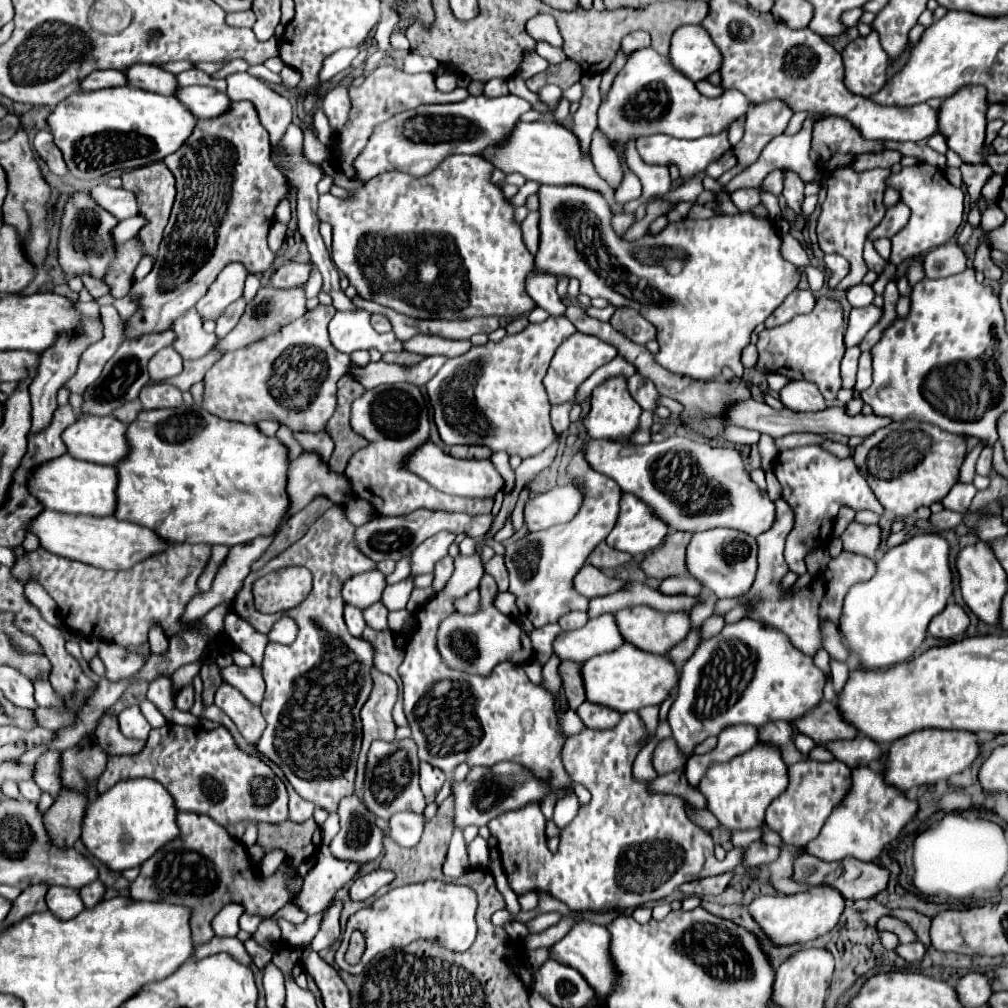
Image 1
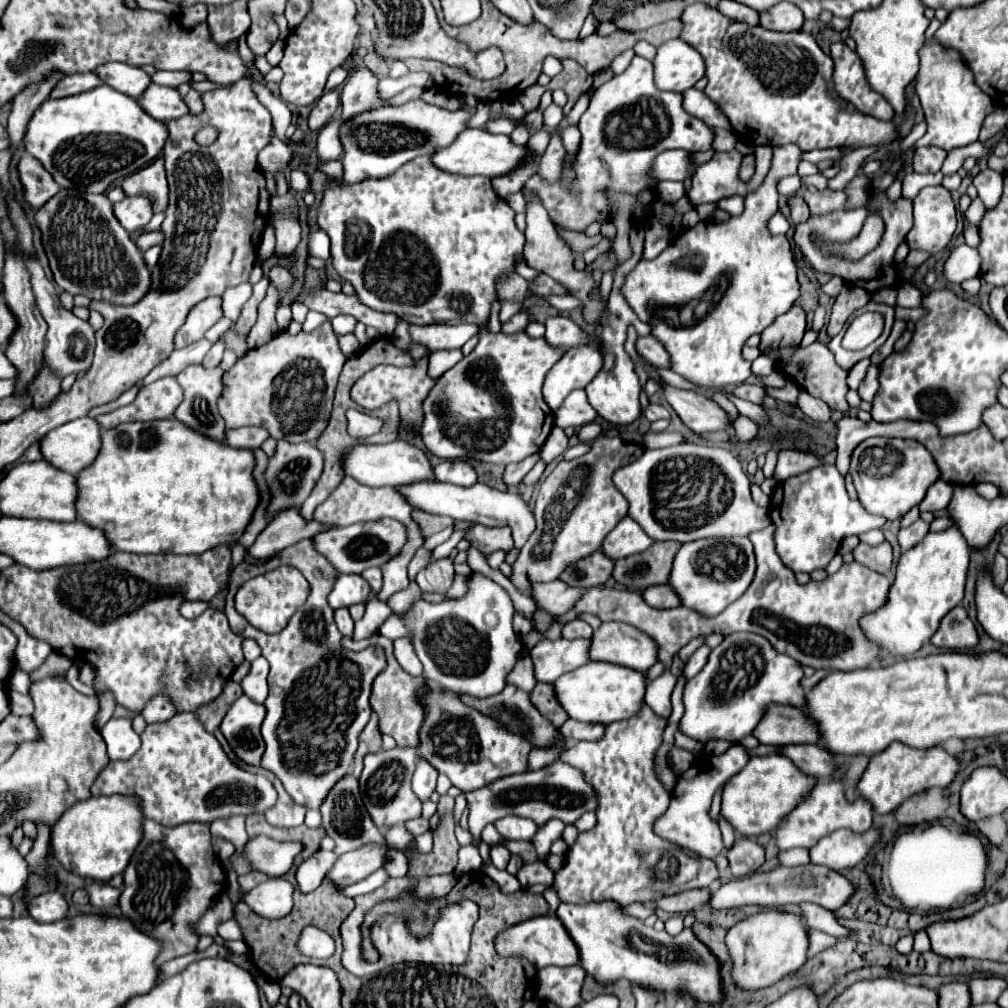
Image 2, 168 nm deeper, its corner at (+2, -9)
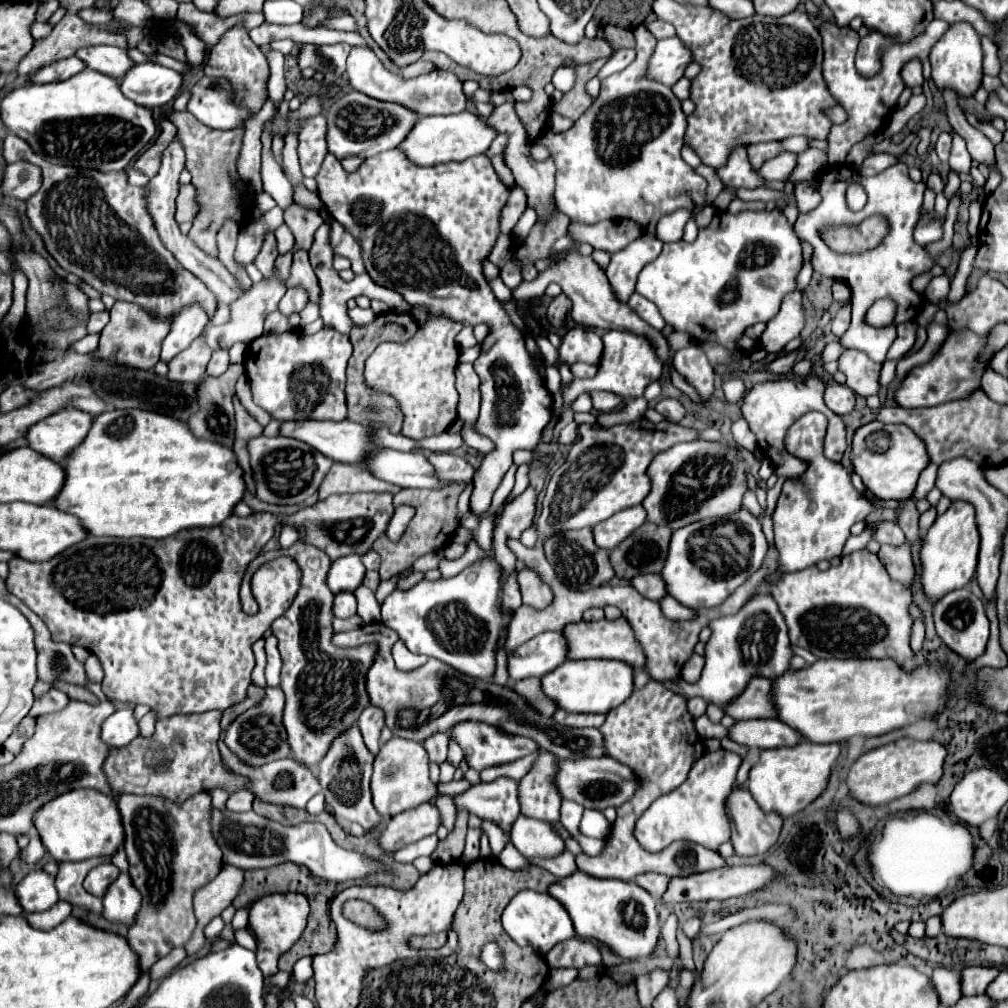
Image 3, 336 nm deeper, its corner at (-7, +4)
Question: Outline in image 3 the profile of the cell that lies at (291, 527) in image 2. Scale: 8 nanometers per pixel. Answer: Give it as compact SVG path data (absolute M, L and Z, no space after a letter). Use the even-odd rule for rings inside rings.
M282 524L282 530L280 530L280 546L282 548L288 548L292 546L296 540L300 538L296 526L288 526L288 524Z

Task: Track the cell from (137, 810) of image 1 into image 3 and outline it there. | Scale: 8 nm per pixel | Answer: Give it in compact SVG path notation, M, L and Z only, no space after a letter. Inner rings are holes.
M80 788L66 792L44 804L34 818L34 826L46 846L50 858L60 862L76 862L86 858L100 858L100 856L114 856L124 846L124 826L120 820L118 802L114 796L104 792L96 792L92 788Z

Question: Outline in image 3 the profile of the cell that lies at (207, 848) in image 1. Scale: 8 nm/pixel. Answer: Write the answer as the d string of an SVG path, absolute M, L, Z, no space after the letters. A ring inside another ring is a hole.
M122 794L118 800L130 862L130 878L142 894L142 906L128 930L128 942L140 956L142 970L150 970L172 948L184 946L194 932L192 898L198 888L216 878L222 868L222 852L210 828L212 796L196 794L176 806L162 798Z

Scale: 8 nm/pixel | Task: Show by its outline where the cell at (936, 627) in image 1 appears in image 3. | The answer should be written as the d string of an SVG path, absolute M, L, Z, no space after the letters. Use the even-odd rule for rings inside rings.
M968 588L952 590L936 602L934 624L936 624L936 632L942 638L942 642L948 648L952 648L954 652L962 654L964 658L974 660L974 658L984 654L986 642L988 642L988 636L990 636L990 624L988 624L988 618L986 618L984 604Z

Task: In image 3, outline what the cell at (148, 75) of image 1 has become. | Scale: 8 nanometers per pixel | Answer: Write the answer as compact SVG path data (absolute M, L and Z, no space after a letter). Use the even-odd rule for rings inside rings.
M116 46L80 48L76 56L82 58L88 68L94 68L116 80L120 80L120 76L124 76L124 72L128 72L128 68L132 68L134 64L134 60L128 56L128 50Z

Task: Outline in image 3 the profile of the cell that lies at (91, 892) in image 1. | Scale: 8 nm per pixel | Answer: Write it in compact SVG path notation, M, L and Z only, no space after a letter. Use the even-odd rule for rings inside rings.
M104 862L104 864L98 864L96 868L92 868L84 880L84 890L94 894L94 896L104 896L108 884L118 876L118 868L112 864L112 862Z

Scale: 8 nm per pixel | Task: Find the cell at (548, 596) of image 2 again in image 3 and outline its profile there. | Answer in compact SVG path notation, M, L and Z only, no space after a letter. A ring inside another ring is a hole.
M530 568L518 572L518 582L522 590L522 602L532 608L546 608L554 600L552 588Z

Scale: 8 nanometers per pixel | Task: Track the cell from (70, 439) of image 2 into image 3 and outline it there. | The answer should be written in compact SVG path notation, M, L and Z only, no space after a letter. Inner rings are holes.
M66 408L34 424L26 434L30 442L28 446L56 462L64 462L78 448L78 444L84 442L92 420L94 416L84 410Z

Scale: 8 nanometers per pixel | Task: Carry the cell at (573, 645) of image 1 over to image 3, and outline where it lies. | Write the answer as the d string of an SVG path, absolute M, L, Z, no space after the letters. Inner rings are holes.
M544 632L544 634L538 634L538 636L534 636L532 640L522 644L518 650L514 650L508 656L510 680L522 680L522 678L530 678L530 676L542 678L544 674L552 672L554 668L558 668L566 660L568 660L568 640L564 640L562 632Z

